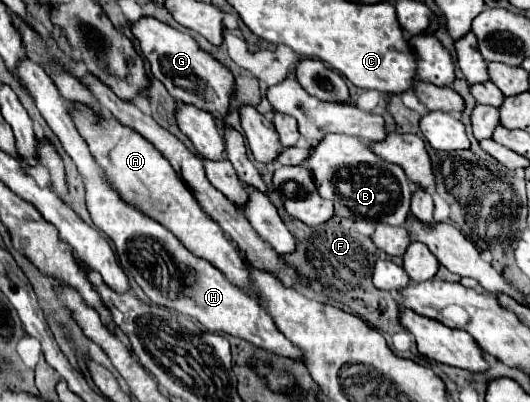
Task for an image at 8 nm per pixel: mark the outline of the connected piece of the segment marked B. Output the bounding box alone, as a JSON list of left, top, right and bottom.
[305,135,413,227]

